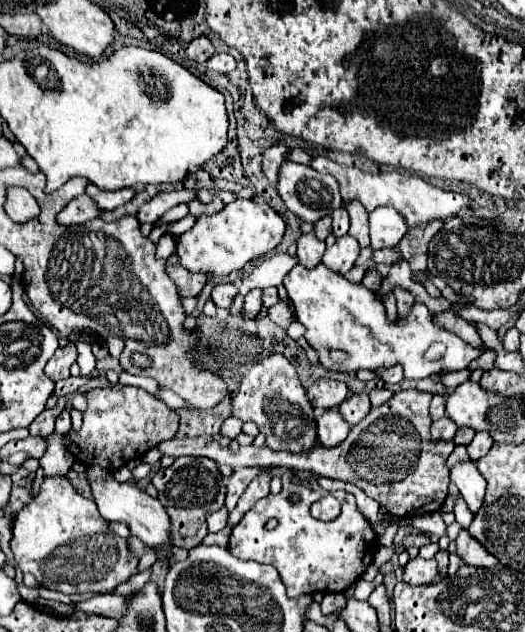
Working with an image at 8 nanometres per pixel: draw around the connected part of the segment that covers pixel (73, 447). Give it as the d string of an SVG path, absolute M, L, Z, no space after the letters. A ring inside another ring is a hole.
M110 386L94 388L86 396L88 408L84 412L84 424L78 434L66 436L68 450L78 462L92 466L98 464L110 472L126 466L134 458L142 458L156 444L170 440L178 430L178 414L172 412L162 400L154 398L142 388Z

